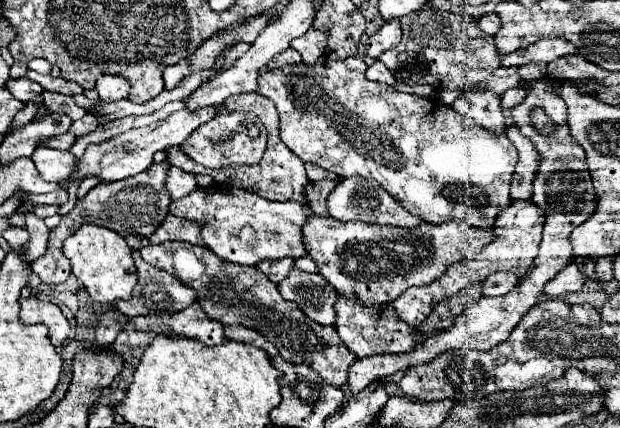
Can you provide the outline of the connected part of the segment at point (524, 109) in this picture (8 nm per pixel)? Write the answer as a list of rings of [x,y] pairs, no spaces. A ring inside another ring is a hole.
[[[545,76],[539,80],[531,80],[529,82],[531,88],[527,88],[527,96],[521,104],[511,108],[511,116],[515,120],[515,126],[519,128],[519,132],[523,136],[527,136],[535,150],[539,152],[539,172],[535,176],[533,182],[533,202],[535,206],[539,206],[545,212],[545,224],[543,224],[543,240],[539,246],[539,256],[535,258],[533,266],[529,268],[529,272],[519,278],[517,286],[505,294],[503,298],[481,298],[479,302],[471,304],[457,320],[451,328],[435,332],[431,338],[427,338],[425,342],[421,342],[413,352],[407,354],[379,354],[379,356],[369,356],[363,360],[357,360],[351,368],[349,368],[349,390],[351,394],[359,394],[369,382],[385,378],[389,374],[395,374],[397,370],[407,370],[411,366],[419,366],[419,364],[427,364],[431,362],[435,356],[443,354],[445,350],[455,350],[455,348],[473,348],[473,350],[491,350],[493,346],[501,344],[503,340],[509,338],[511,330],[519,324],[521,316],[537,304],[539,294],[543,292],[543,286],[563,268],[563,264],[573,260],[571,248],[569,248],[569,234],[573,228],[577,228],[579,224],[583,224],[595,210],[571,210],[573,202],[579,200],[595,200],[593,190],[585,190],[585,184],[589,182],[589,172],[587,172],[587,164],[585,164],[585,150],[575,142],[575,138],[569,132],[567,126],[567,104],[563,102],[563,98],[559,94],[555,94],[553,90],[553,82]],[[533,106],[541,106],[545,108],[547,114],[551,114],[553,122],[557,124],[557,132],[553,136],[539,136],[529,122],[529,110]]]

